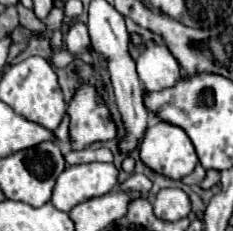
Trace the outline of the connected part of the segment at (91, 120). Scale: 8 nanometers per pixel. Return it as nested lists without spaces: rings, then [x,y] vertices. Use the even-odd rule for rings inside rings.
[[[84,82],[68,102],[70,138],[72,148],[86,148],[98,140],[116,138],[116,124],[110,118],[110,110],[94,84]]]

